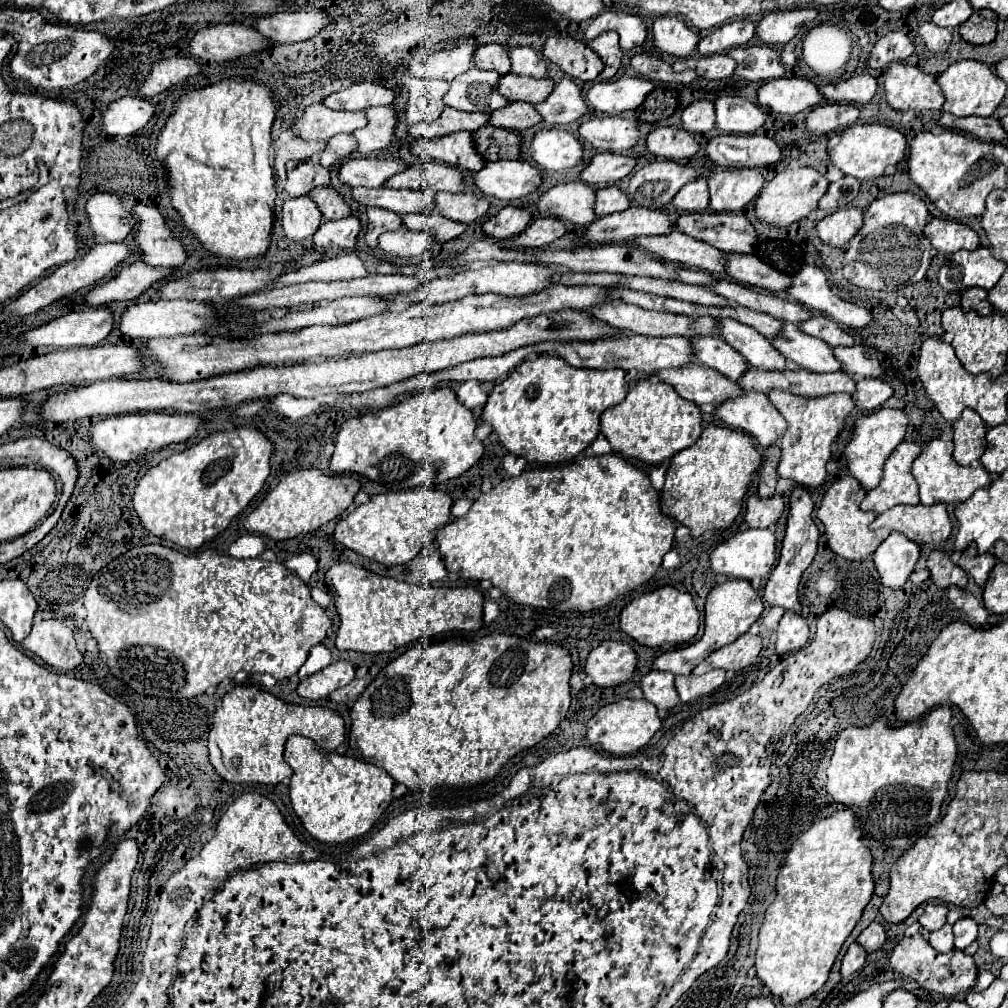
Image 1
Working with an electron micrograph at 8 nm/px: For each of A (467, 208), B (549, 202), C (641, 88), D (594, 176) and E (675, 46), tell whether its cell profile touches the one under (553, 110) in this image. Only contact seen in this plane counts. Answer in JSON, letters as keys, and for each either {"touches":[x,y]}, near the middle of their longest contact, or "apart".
{"A":"apart","B":"apart","C":{"touches":[586,103]},"D":"apart","E":"apart"}

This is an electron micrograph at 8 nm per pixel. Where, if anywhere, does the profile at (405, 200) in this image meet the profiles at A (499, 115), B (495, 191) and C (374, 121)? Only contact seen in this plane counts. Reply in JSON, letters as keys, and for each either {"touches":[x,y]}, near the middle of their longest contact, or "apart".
{"A":"apart","B":"apart","C":"apart"}

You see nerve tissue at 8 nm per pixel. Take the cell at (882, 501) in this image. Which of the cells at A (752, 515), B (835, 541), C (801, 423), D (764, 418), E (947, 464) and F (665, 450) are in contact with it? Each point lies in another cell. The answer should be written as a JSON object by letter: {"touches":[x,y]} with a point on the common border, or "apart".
{"A":"apart","B":{"touches":[865,510]},"C":"apart","D":"apart","E":{"touches":[915,477]},"F":"apart"}

